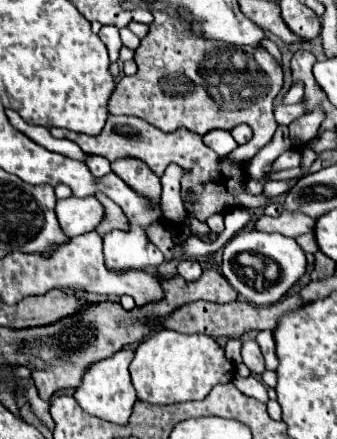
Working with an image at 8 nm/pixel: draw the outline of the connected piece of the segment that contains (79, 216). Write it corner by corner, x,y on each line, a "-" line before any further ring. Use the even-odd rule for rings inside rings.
70,197
60,199
56,205
56,215
60,221
60,227
68,237
76,237
88,231
94,231
102,219
104,219
104,207
102,203
92,197

